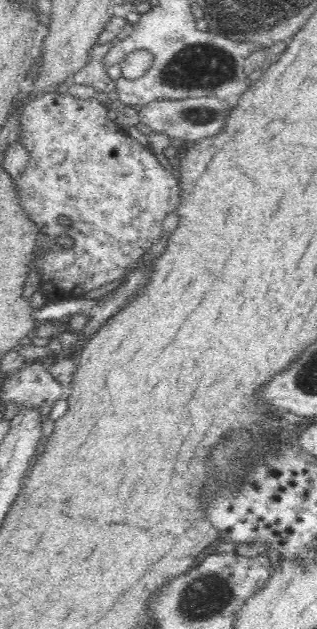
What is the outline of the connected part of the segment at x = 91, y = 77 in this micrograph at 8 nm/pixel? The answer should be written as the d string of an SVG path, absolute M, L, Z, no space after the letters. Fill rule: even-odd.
M127 22L125 28L123 28L123 32L121 32L115 41L106 42L105 44L95 44L91 52L89 52L89 56L87 56L85 66L74 74L74 82L78 85L92 86L99 92L108 93L115 89L116 81L113 81L107 75L107 67L103 59L105 54L116 45L117 41L122 41L133 32L133 26L134 24Z

